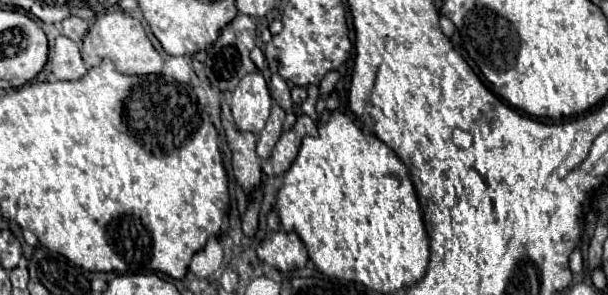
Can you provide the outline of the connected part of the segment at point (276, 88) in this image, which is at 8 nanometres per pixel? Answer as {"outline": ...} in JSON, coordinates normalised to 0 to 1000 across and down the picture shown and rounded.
{"outline":[[[446,258],[442,305],[446,305],[449,339],[452,339],[469,380],[475,380],[479,359],[482,359],[482,346],[479,346],[479,319],[475,319],[475,292],[472,292],[472,278],[469,278],[462,258]]]}

